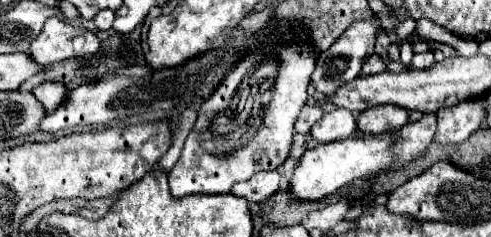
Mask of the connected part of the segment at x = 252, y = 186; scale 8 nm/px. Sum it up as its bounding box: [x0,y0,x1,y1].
[231,172,279,202]

